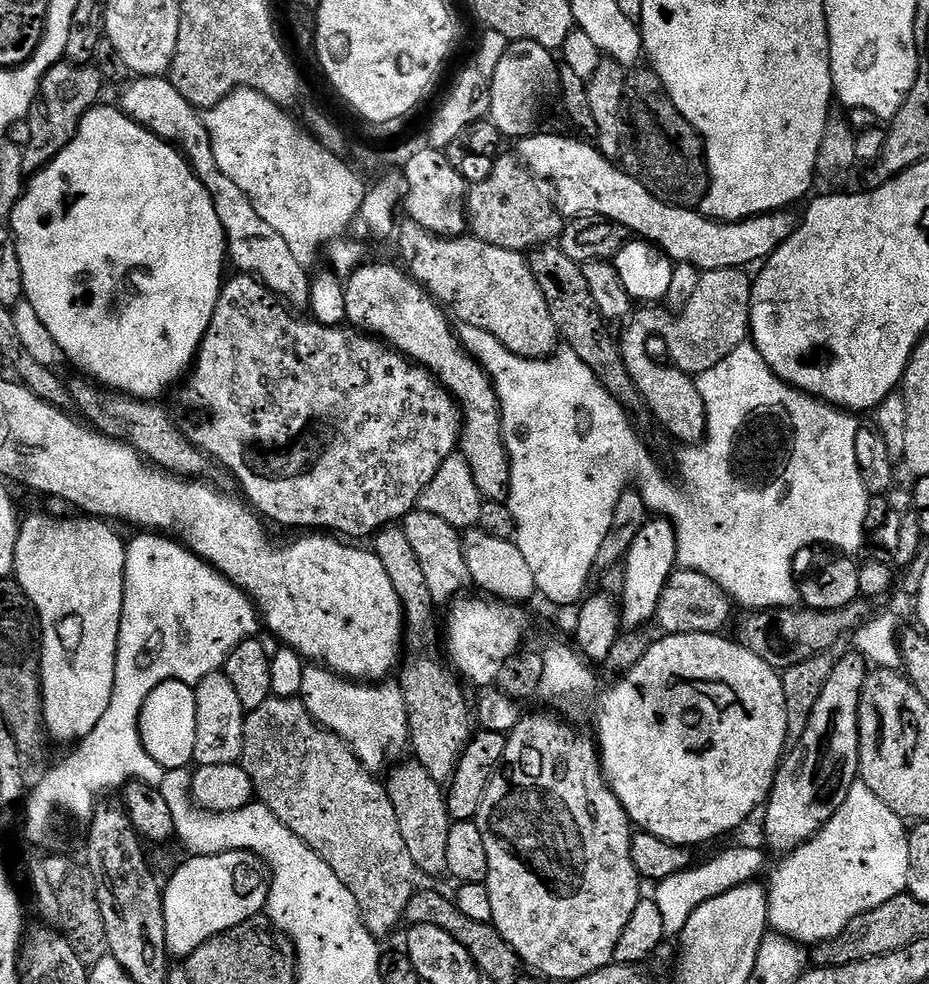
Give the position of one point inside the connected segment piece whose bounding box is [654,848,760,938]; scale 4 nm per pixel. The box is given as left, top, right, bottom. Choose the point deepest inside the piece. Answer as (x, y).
(677, 897)

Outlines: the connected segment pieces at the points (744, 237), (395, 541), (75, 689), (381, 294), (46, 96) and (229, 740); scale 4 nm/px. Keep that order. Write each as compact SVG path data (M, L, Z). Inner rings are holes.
M540 130L518 140L520 163L537 180L552 187L554 203L565 218L591 214L613 220L628 229L633 237L655 246L663 255L665 252L672 262L690 263L701 273L727 268L747 269L748 264L759 265L796 232L797 217L792 217L788 210L766 212L763 216L751 216L725 224L723 220L708 219L696 208L679 208L662 202L623 167L603 156L595 143L575 139L551 136Z
M403 527L381 528L371 537L370 550L382 562L404 611L406 655L398 672L398 683L406 698L410 752L416 763L422 766L422 770L426 770L426 774L434 778L434 782L447 786L452 783L454 770L466 746L472 741L474 708L472 704L468 705L468 700L460 689L461 681L457 673L443 659L440 661L436 657L438 600L426 582L426 573L422 570L418 554L407 540Z
M65 514L62 516L24 516L18 542L14 550L14 579L19 584L20 589L30 598L33 609L40 621L40 635L42 643L40 645L40 697L44 699L44 726L49 737L61 740L68 746L75 745L106 714L106 706L110 706L110 694L114 694L114 670L116 669L116 655L118 654L118 634L120 633L120 623L122 622L122 598L124 597L124 571L126 570L126 547L125 537L120 537L111 523L100 518L89 518L84 514Z
M380 260L368 263L353 268L344 284L345 321L356 331L383 340L395 352L401 352L406 359L422 365L456 399L460 413L464 415L459 455L470 462L474 486L478 486L485 501L505 503L510 494L510 462L500 429L500 403L491 378L475 356L460 345L449 313L403 267L395 268Z
M61 62L53 66L42 79L34 102L26 117L28 124L28 148L23 149L24 171L28 174L41 172L58 153L78 134L81 118L97 107L100 91L106 88L100 72L92 64Z
M223 671L212 672L195 685L197 698L197 738L193 761L199 766L237 763L244 755L244 717L242 701Z

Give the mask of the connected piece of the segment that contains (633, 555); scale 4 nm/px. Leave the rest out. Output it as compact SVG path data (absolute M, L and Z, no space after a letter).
M648 518L624 556L622 567L626 574L626 590L622 590L618 597L620 618L625 629L640 630L645 627L647 620L655 621L658 598L662 598L666 582L678 568L676 527L672 525L671 520Z

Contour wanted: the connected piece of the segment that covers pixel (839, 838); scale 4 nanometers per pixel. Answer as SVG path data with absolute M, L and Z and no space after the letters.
M883 806L852 807L839 808L812 839L787 853L781 859L784 861L773 870L772 877L766 880L771 931L780 932L801 945L815 946L842 934L858 914L866 914L866 910L874 910L874 906L882 906L882 902L890 902L890 898L907 893L910 846L905 821L894 814L894 810Z

